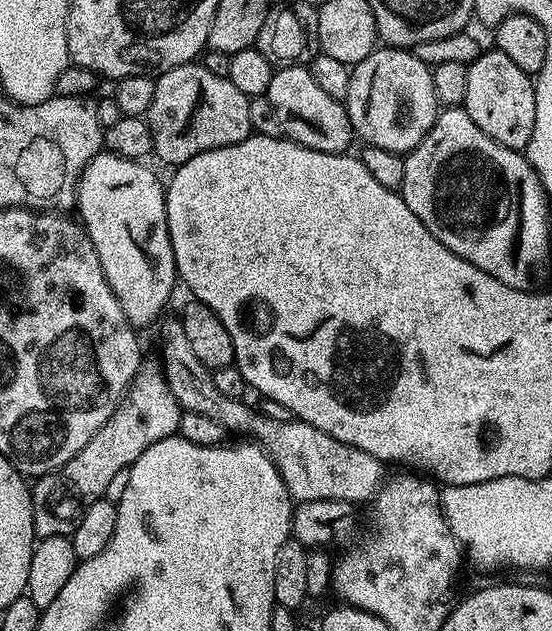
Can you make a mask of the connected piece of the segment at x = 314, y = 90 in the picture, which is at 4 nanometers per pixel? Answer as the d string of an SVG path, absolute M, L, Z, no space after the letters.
M309 66L278 67L265 94L272 101L276 113L280 116L280 125L284 125L284 136L294 143L304 145L308 149L316 149L320 153L342 153L347 150L350 142L355 142L354 126L346 112L343 100L328 97L320 85L316 85L316 77L312 77Z

